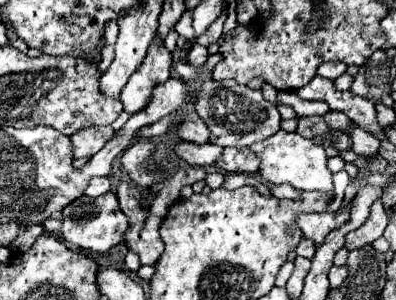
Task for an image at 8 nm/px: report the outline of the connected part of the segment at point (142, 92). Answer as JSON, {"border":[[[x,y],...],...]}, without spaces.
{"border":[[[152,42],[144,62],[130,76],[128,84],[124,86],[124,90],[120,94],[124,112],[136,114],[138,110],[146,108],[152,88],[170,78],[170,68],[172,68],[170,52],[164,48],[162,42]]]}

